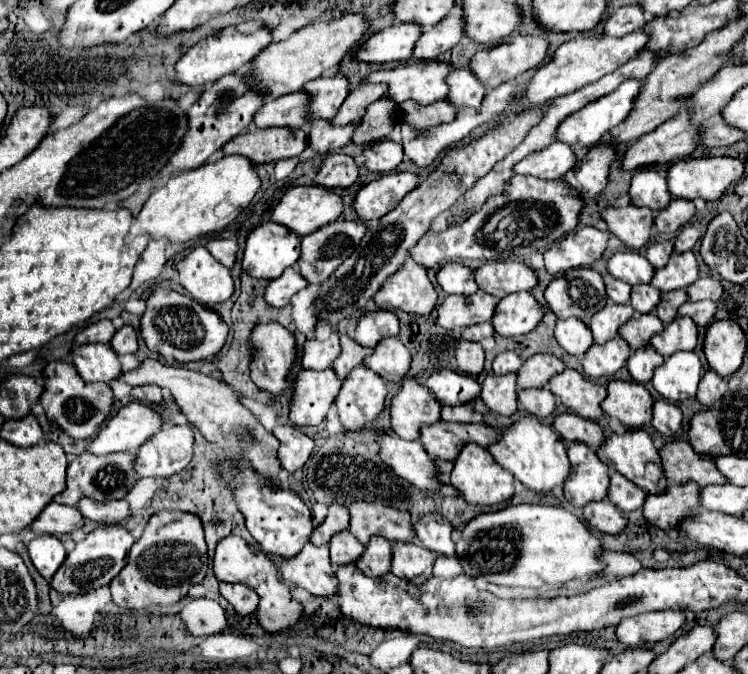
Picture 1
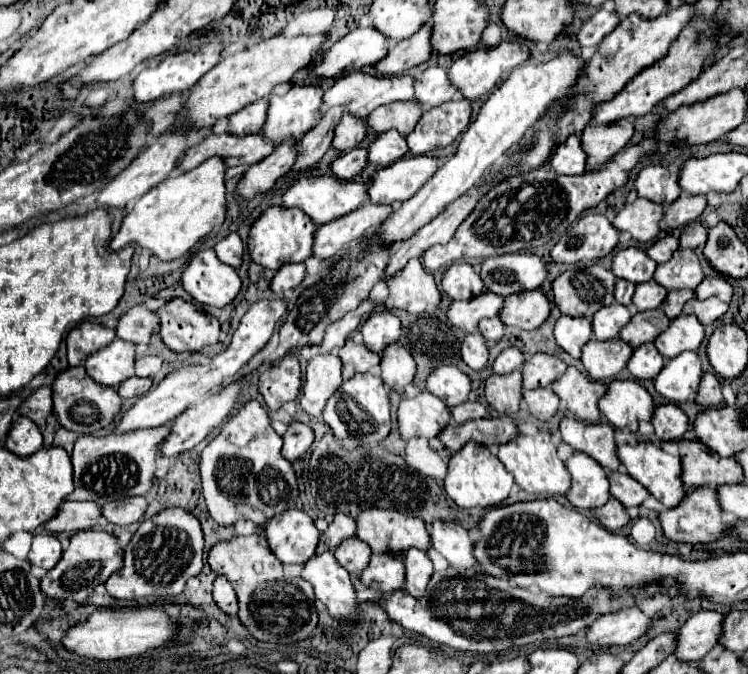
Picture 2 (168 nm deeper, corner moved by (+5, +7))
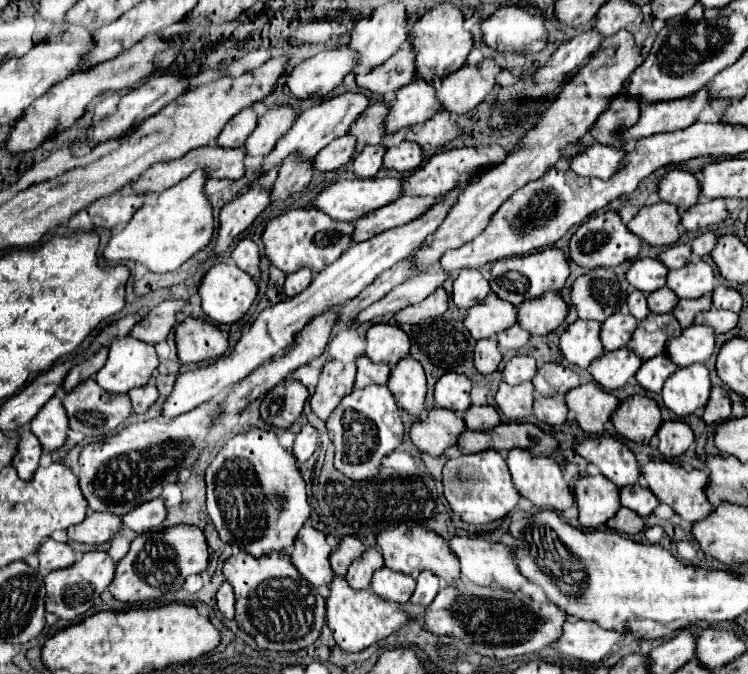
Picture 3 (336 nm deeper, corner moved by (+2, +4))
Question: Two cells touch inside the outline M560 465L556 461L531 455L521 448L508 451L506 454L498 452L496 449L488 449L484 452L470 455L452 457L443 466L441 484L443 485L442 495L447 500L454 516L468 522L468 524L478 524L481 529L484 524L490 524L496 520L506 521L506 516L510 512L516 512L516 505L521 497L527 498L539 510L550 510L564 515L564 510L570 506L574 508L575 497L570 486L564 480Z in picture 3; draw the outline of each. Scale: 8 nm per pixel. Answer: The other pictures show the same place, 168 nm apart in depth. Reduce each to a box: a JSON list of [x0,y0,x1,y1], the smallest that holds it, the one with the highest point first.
[[506,448,575,515],[440,449,521,529]]

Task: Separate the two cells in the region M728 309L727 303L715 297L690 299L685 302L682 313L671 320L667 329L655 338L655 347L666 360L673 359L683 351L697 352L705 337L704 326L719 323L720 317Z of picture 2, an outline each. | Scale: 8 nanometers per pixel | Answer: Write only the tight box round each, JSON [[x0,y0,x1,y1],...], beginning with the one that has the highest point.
[[682,297,729,325],[654,313,705,360]]

